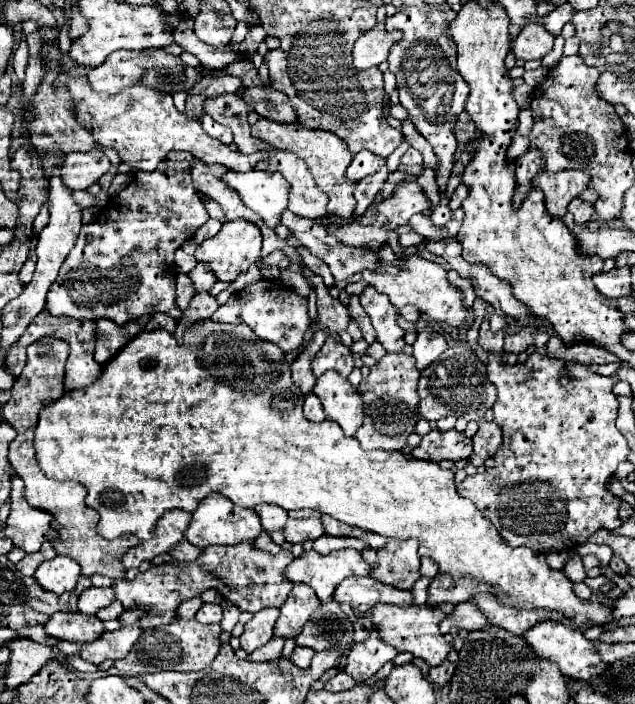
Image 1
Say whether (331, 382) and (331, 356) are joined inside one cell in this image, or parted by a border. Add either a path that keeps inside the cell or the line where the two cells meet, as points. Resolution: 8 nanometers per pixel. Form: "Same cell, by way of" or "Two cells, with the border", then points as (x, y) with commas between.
Two cells, with the border (317, 378), (332, 370), (347, 380)

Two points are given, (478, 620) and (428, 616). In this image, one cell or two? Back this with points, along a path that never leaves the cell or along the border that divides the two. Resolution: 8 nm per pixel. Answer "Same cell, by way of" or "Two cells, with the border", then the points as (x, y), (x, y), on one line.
Two cells, with the border (443, 634), (440, 631), (439, 626), (440, 623), (446, 618), (446, 615)

